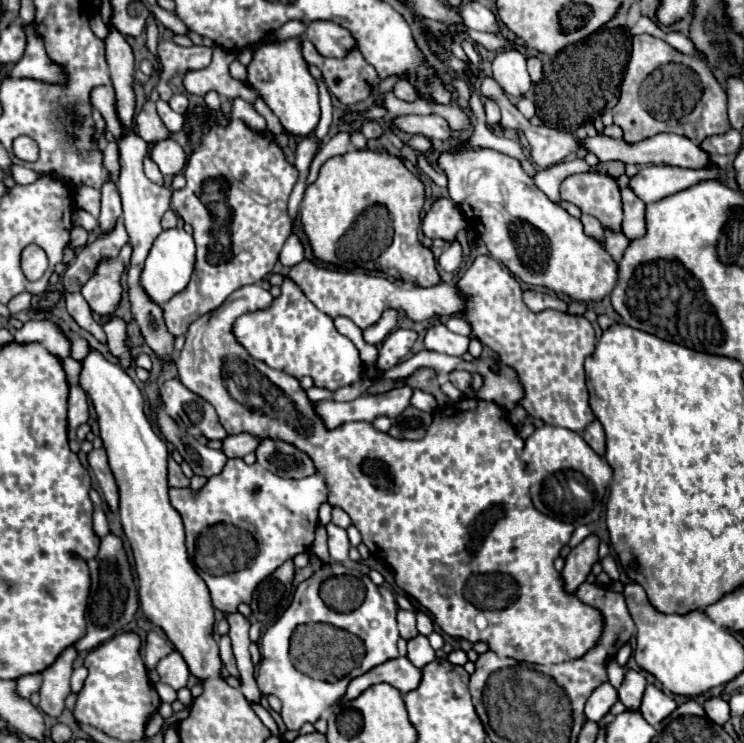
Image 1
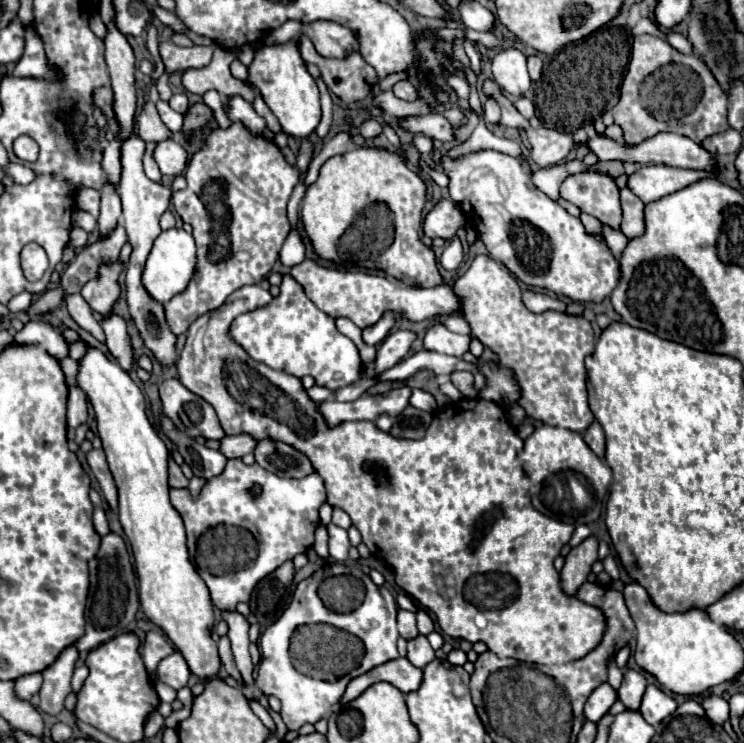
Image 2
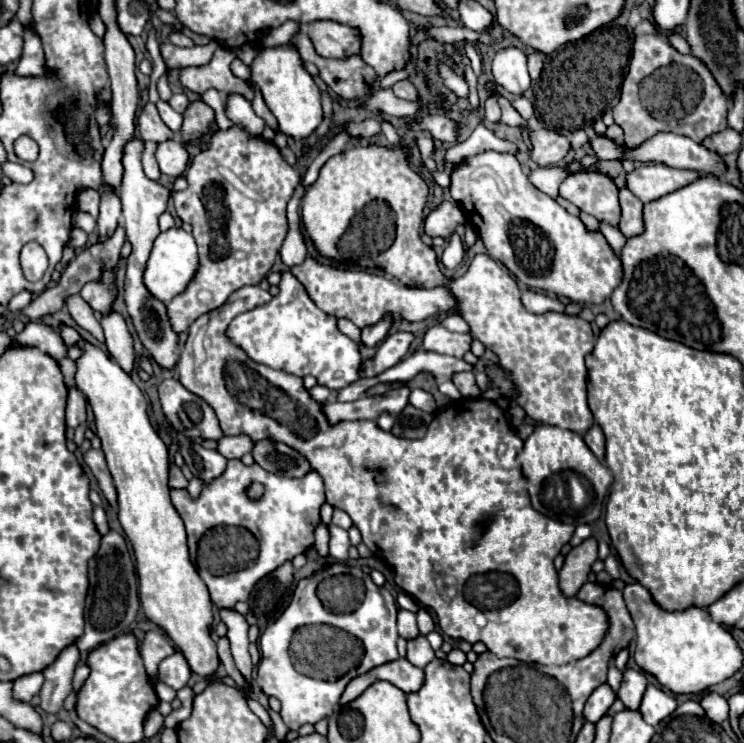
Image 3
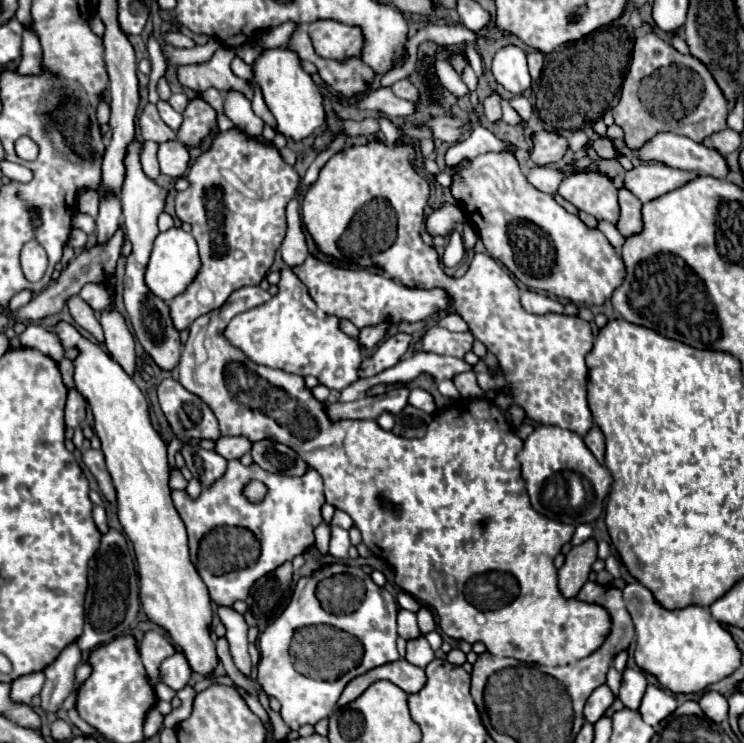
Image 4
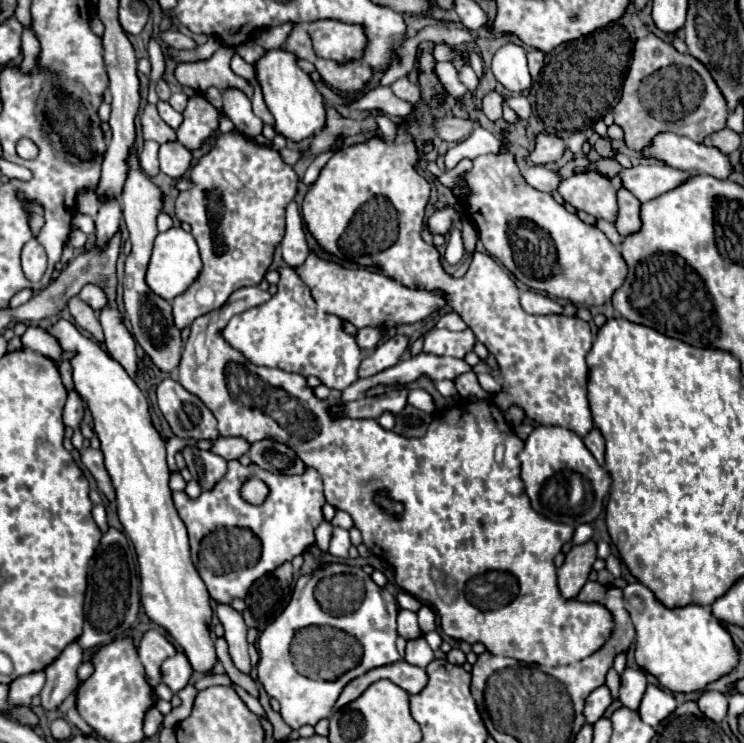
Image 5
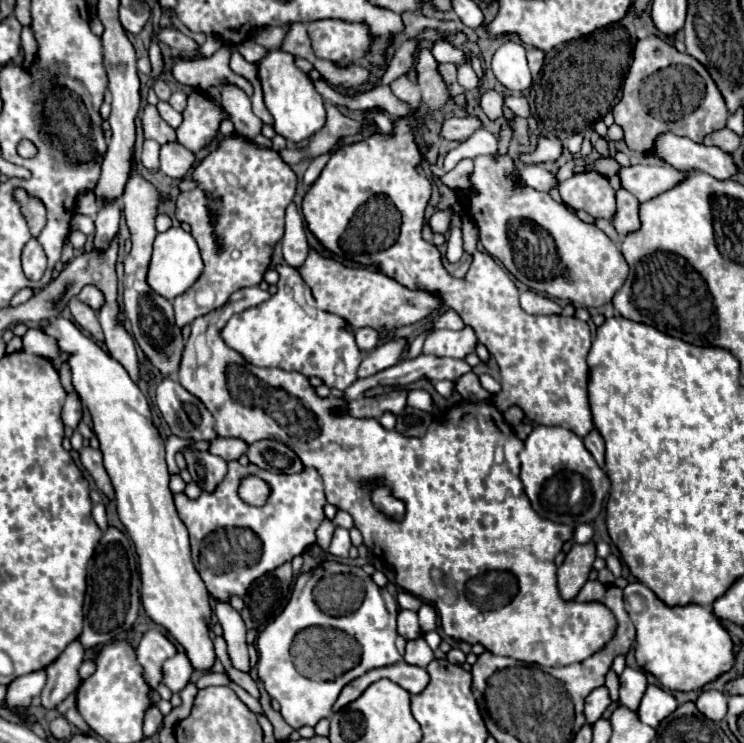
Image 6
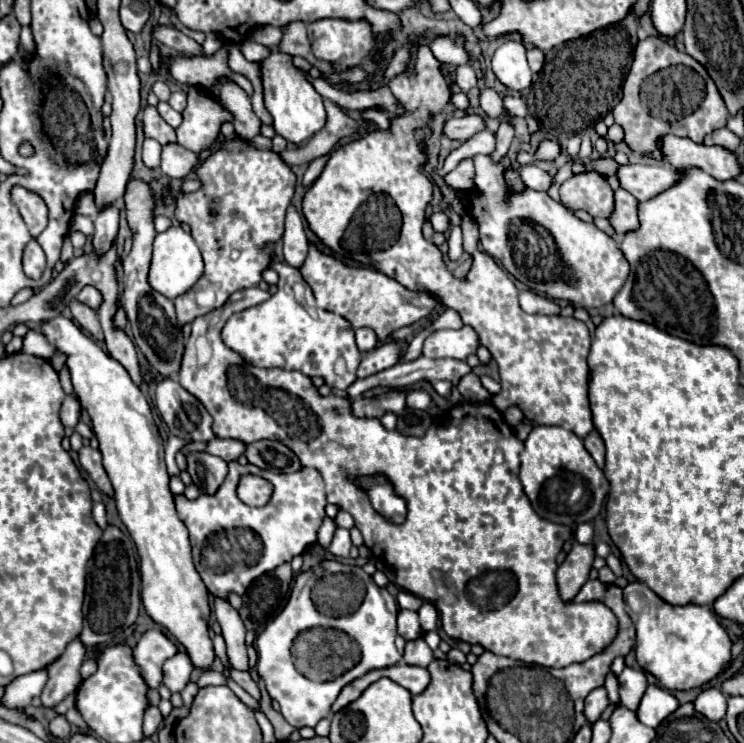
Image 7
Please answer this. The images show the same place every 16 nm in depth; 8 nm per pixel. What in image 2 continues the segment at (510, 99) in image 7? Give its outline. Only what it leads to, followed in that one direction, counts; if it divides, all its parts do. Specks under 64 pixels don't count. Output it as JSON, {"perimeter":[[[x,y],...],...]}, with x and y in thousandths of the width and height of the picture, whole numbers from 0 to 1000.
{"perimeter":[[[696,132],[694,137],[691,137],[691,143],[694,143],[695,148],[707,159],[712,160],[719,153],[719,143],[715,135],[710,135],[710,132]]]}

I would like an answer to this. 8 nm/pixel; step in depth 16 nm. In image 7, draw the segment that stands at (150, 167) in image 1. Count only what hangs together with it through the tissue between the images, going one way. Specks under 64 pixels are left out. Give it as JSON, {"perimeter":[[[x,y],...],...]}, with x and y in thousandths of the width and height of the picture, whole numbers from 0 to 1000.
{"perimeter":[[[194,188],[194,202],[191,202],[191,218],[199,226],[212,226],[215,223],[215,202],[218,197],[210,188]]]}

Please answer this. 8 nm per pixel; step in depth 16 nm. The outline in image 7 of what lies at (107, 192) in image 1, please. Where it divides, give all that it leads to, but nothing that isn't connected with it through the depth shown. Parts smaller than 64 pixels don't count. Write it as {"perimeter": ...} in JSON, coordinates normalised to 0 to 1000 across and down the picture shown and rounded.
{"perimeter":[[[145,275],[137,277],[132,291],[126,293],[126,339],[142,339],[151,331],[151,323],[156,323],[159,315],[159,293],[161,293],[161,277]]]}

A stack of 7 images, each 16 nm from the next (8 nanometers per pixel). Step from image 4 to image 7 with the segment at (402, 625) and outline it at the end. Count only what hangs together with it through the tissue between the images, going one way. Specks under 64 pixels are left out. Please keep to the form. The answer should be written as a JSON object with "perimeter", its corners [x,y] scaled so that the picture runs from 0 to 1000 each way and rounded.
{"perimeter":[[[554,821],[535,824],[535,853],[543,861],[559,861],[567,856],[567,845],[562,840],[562,826]]]}

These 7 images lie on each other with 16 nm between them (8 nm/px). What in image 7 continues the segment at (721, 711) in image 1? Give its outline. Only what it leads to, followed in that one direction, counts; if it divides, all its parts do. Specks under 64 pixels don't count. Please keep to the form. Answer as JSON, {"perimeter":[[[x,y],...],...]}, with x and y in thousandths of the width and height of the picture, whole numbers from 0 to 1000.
{"perimeter":[[[962,926],[944,929],[933,942],[933,950],[941,961],[946,961],[952,969],[960,972],[968,972],[976,964],[976,937]]]}

